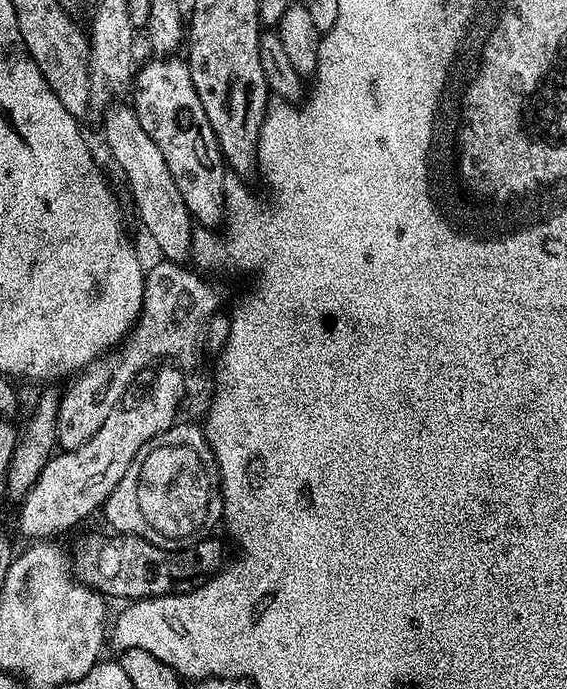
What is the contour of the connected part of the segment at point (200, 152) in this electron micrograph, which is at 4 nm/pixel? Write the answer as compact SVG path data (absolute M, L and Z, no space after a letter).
M152 58L144 69L134 76L136 101L134 107L138 120L160 150L169 166L170 175L181 195L181 201L197 225L215 229L226 215L224 194L226 191L226 161L216 141L210 118L202 110L202 98L194 90L194 78L190 78L187 59Z

